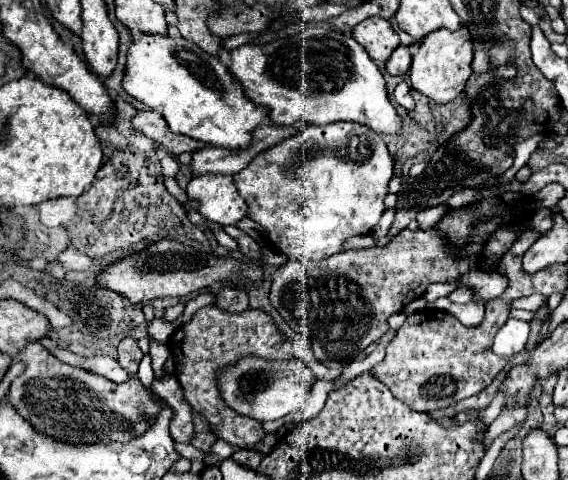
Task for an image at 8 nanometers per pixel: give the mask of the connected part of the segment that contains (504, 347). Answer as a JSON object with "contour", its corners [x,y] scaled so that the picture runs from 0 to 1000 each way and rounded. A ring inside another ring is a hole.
{"contour":[[[898,660],[898,665],[880,681],[880,690],[873,694],[870,715],[866,715],[866,731],[870,731],[877,744],[905,748],[905,740],[915,735],[915,731],[926,723],[930,698],[933,698],[933,673]]]}

